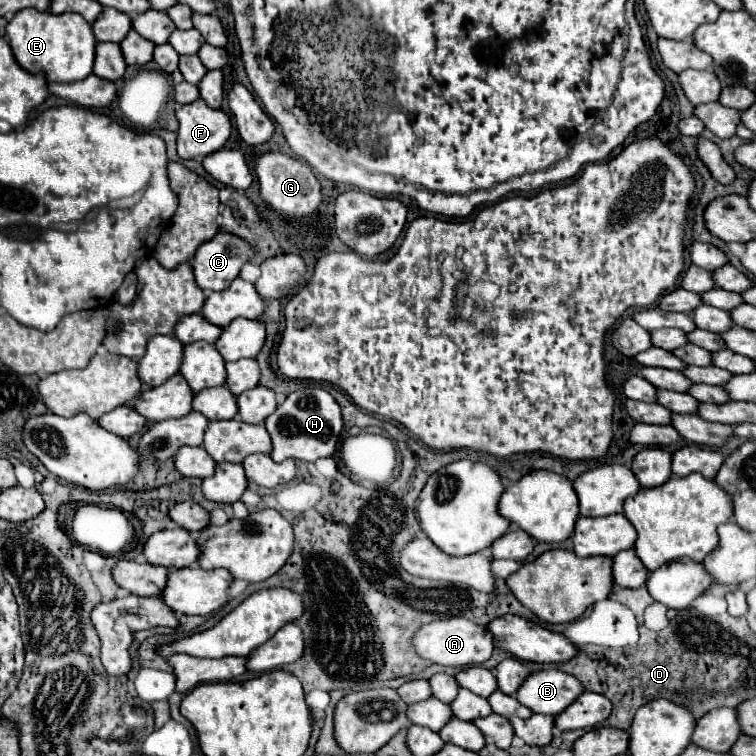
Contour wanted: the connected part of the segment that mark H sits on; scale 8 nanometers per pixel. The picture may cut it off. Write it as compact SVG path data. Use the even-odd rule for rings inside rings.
M307 386L291 392L285 402L279 404L273 414L267 416L265 428L273 442L271 458L275 458L275 462L283 462L287 458L315 462L337 452L337 446L341 442L343 420L339 404L327 390L319 386Z

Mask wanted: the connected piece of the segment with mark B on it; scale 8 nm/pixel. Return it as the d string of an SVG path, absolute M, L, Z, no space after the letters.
M545 668L545 670L531 672L515 692L515 698L531 712L557 716L581 692L583 686L577 682L577 678L555 668Z

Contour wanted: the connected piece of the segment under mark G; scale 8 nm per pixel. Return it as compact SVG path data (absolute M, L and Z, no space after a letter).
M267 152L261 154L255 162L255 176L259 180L259 194L267 208L275 210L285 220L301 220L317 212L321 204L321 184L317 176L313 174L311 166L279 154L279 152Z

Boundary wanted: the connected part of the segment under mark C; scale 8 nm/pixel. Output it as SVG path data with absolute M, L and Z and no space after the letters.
M219 232L213 240L201 244L195 252L195 258L193 258L193 272L195 272L195 282L201 290L205 292L221 292L225 290L231 280L235 280L239 276L239 270L241 266L253 256L253 250L251 246L241 240L241 238L235 238L233 234L223 234Z

